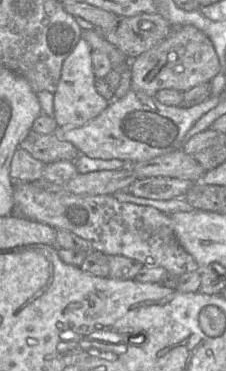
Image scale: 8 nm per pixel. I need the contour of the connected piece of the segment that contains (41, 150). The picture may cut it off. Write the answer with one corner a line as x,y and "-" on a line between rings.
30,130
21,140
19,148
45,164
61,160
74,162
80,154
72,143
59,136
58,131
43,135

